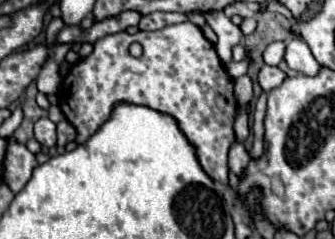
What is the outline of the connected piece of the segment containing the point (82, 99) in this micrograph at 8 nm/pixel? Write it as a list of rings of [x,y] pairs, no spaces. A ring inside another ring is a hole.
[[[185,21],[157,31],[137,31],[135,35],[121,31],[95,41],[91,55],[71,65],[57,97],[65,119],[77,131],[77,143],[85,143],[109,119],[111,107],[119,101],[169,113],[197,147],[203,171],[219,183],[229,183],[227,155],[235,143],[233,121],[237,115],[233,79],[219,61],[215,45],[205,39],[197,25]],[[133,41],[141,43],[141,57],[129,53]]]

